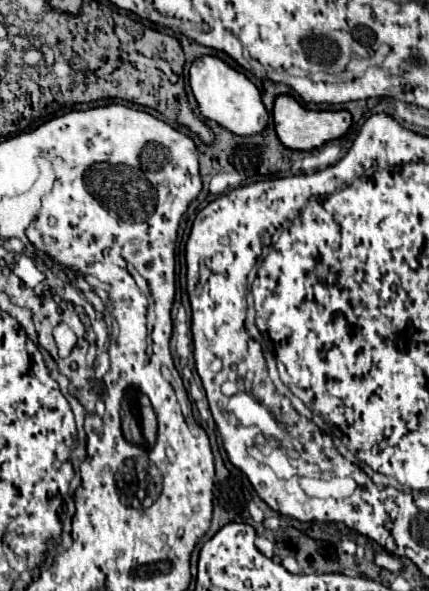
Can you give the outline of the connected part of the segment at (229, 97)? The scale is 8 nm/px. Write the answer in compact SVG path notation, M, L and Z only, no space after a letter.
M204 55L204 57L196 59L190 67L188 83L192 87L198 109L206 119L216 121L218 125L222 125L230 133L242 135L242 137L256 135L256 133L264 131L264 127L268 123L268 113L262 105L260 91L246 75L234 71L222 59L212 57L212 55Z

